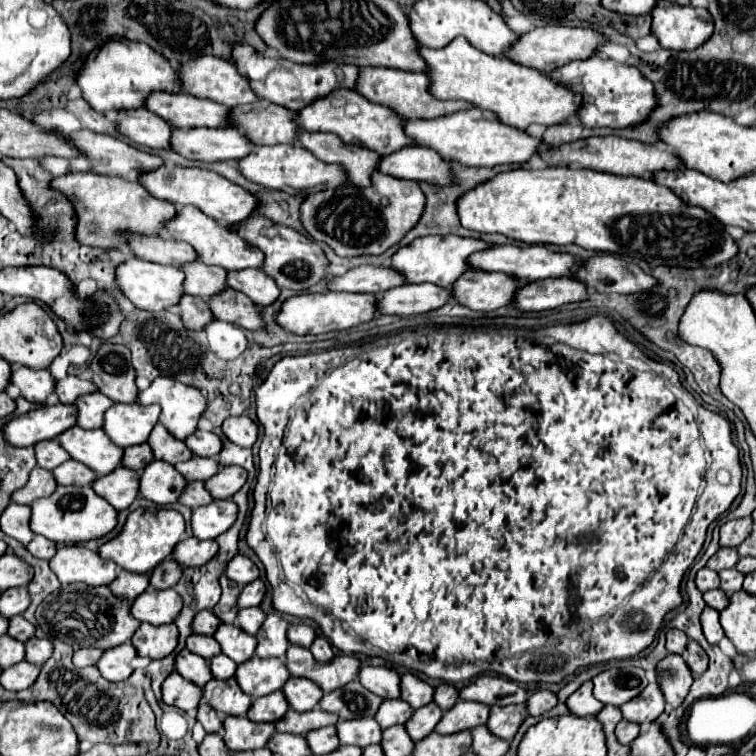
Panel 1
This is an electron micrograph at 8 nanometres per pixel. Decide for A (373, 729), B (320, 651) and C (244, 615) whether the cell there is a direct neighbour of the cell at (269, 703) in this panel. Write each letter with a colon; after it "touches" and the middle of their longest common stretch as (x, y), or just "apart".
A: apart
B: apart
C: apart

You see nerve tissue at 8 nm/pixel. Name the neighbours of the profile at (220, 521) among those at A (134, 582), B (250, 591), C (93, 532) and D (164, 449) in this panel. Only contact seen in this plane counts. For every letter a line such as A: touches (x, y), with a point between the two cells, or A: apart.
A: apart
B: apart
C: apart
D: apart

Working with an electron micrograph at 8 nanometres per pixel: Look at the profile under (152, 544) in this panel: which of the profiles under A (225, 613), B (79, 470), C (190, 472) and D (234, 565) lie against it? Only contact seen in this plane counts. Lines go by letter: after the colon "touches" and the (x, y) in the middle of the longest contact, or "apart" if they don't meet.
A: apart
B: apart
C: apart
D: apart

